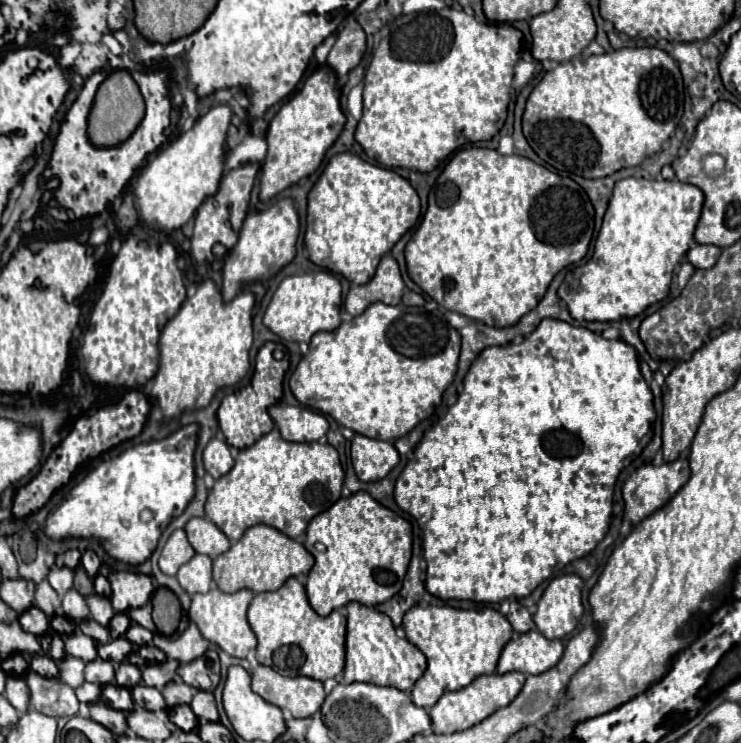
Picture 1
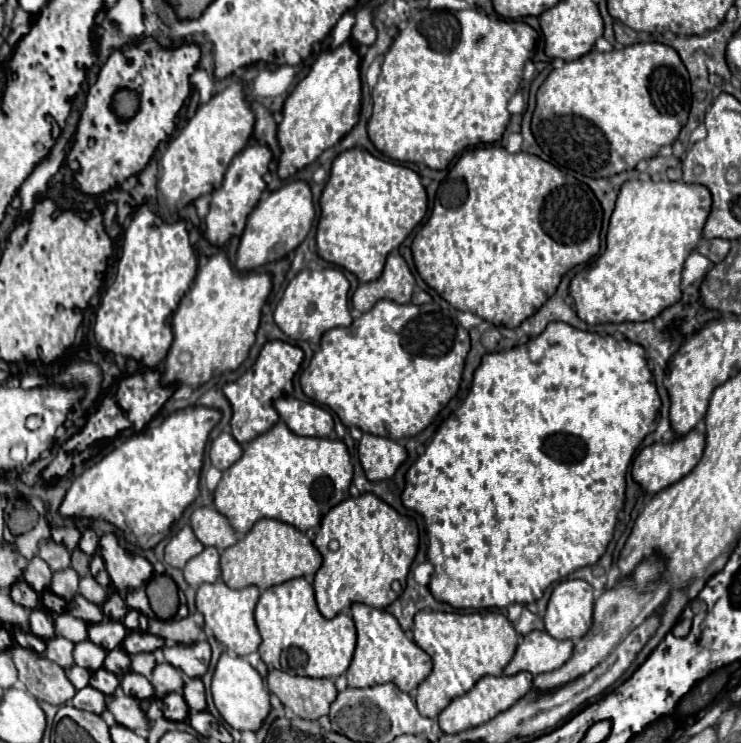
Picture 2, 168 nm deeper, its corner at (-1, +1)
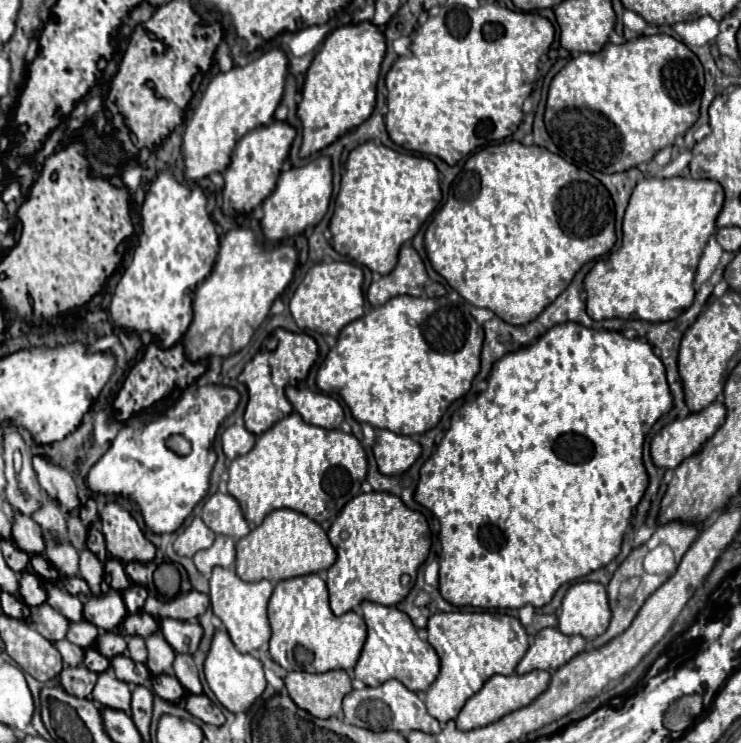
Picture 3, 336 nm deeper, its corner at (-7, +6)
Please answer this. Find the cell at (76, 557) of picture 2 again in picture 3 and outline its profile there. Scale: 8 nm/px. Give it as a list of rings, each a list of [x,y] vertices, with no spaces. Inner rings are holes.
[[[76,510],[68,512],[66,524],[68,524],[68,540],[70,540],[70,544],[72,544],[76,550],[82,550],[82,548],[86,546],[86,532],[88,532],[88,526],[84,526],[84,522],[80,522]]]

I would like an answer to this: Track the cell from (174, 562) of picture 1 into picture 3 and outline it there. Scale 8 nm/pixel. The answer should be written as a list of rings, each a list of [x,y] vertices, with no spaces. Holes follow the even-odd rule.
[[[194,518],[192,524],[176,538],[174,550],[180,556],[194,556],[198,550],[210,548],[216,534],[202,522],[202,518]]]

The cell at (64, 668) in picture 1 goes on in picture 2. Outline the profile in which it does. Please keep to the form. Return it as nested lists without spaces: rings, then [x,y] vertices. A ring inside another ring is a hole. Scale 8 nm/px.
[[[56,635],[54,639],[50,639],[48,643],[46,643],[46,651],[44,651],[44,655],[50,659],[50,661],[54,661],[54,663],[58,663],[62,669],[70,669],[70,667],[74,667],[74,643],[70,643],[68,639],[64,639],[64,637],[60,637],[60,635]]]

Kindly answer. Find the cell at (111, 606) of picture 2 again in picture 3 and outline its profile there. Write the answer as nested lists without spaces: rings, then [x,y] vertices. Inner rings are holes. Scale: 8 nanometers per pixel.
[[[108,556],[108,560],[104,562],[104,582],[102,582],[102,592],[108,592],[110,588],[116,590],[124,590],[130,586],[130,578],[124,572],[124,564],[118,558]]]

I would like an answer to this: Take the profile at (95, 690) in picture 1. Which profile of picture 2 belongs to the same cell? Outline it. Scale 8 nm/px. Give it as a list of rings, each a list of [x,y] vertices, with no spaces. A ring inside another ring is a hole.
[[[72,667],[70,671],[68,671],[68,679],[72,681],[72,685],[80,691],[82,687],[86,687],[88,685],[88,681],[90,681],[90,671],[86,671],[86,669],[82,669],[82,667]]]

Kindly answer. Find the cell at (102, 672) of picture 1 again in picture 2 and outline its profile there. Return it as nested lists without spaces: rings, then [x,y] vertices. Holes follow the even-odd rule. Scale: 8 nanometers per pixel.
[[[82,641],[74,649],[74,661],[78,667],[86,667],[88,671],[98,671],[104,667],[106,651],[90,641]]]

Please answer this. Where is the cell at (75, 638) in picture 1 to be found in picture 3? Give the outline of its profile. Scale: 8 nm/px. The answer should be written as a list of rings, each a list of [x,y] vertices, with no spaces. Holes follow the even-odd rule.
[[[46,584],[46,602],[56,608],[60,614],[64,614],[68,620],[74,620],[74,622],[80,622],[82,620],[82,598],[80,596],[74,596],[70,594],[66,588],[58,586],[58,584]]]

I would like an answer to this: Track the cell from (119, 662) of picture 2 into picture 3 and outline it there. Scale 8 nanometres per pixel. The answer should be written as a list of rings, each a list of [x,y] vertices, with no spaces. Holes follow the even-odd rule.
[[[100,632],[96,638],[96,648],[108,656],[114,658],[116,654],[124,654],[126,652],[126,640],[120,632]]]

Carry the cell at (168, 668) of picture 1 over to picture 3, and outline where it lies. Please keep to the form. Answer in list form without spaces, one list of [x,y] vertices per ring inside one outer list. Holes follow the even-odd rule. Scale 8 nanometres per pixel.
[[[126,636],[126,650],[128,650],[128,656],[134,660],[134,662],[146,662],[146,642],[144,638],[140,636]]]

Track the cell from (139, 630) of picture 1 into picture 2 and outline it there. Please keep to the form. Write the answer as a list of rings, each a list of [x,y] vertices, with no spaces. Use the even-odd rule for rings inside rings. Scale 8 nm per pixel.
[[[130,609],[126,613],[126,617],[122,619],[122,623],[124,623],[124,627],[128,631],[146,631],[146,627],[148,627],[148,619],[140,611],[134,611],[134,609]]]

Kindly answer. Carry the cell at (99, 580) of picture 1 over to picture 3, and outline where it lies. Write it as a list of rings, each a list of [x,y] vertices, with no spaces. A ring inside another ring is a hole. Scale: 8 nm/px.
[[[92,526],[88,528],[88,540],[86,540],[86,546],[88,546],[88,550],[92,550],[92,552],[98,556],[100,562],[106,562],[108,550],[106,550],[104,536],[102,536],[100,530],[96,530],[96,528],[92,528]]]

